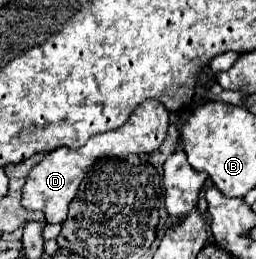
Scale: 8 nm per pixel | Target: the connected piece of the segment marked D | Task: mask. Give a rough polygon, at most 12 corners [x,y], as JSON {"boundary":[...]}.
{"boundary":[[143,101],[131,119],[83,147],[35,165],[23,207],[63,223],[77,187],[101,157],[153,153],[169,111]]}

